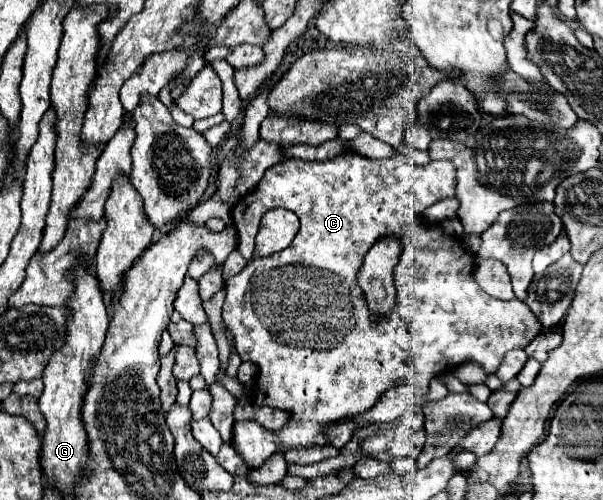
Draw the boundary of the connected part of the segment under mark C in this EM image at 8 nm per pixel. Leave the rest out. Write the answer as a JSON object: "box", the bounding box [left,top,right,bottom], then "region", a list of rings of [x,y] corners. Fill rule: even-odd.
{"box":[223,151,543,469],"region":[[[347,151],[347,153],[341,153],[329,161],[301,161],[301,159],[285,159],[281,165],[273,165],[273,169],[267,169],[263,179],[257,183],[257,187],[247,193],[245,197],[241,197],[233,209],[231,209],[231,217],[233,217],[233,223],[235,223],[235,229],[237,229],[237,251],[247,257],[247,267],[237,273],[235,277],[231,277],[227,283],[225,283],[225,291],[227,291],[227,297],[225,297],[225,303],[223,303],[223,323],[227,325],[229,333],[233,335],[233,343],[235,343],[235,349],[239,353],[239,357],[243,361],[249,361],[249,363],[255,363],[257,369],[259,369],[259,375],[257,375],[257,383],[255,387],[251,389],[251,403],[255,405],[267,405],[267,407],[275,407],[275,409],[285,409],[285,411],[291,411],[291,419],[287,421],[284,427],[279,432],[267,431],[257,422],[254,421],[238,421],[233,425],[233,439],[231,439],[231,445],[233,449],[237,451],[237,455],[243,459],[243,463],[249,467],[249,469],[257,469],[261,467],[271,455],[275,453],[287,453],[289,449],[295,449],[295,447],[323,447],[323,445],[329,445],[327,437],[325,437],[325,429],[327,425],[331,423],[339,423],[343,419],[353,419],[365,411],[369,411],[377,399],[381,397],[381,393],[385,393],[387,389],[395,387],[395,385],[401,385],[401,383],[419,383],[421,387],[429,387],[429,381],[443,373],[443,371],[453,371],[455,367],[459,367],[461,363],[469,363],[469,361],[475,361],[483,367],[483,371],[487,375],[495,373],[497,371],[497,365],[501,365],[501,359],[507,351],[513,351],[513,349],[525,349],[537,335],[543,333],[543,325],[541,321],[535,317],[535,313],[519,299],[511,299],[511,301],[501,301],[501,299],[495,299],[495,297],[489,297],[479,285],[477,281],[473,281],[473,261],[477,261],[477,257],[453,235],[447,235],[445,229],[439,225],[439,223],[433,223],[429,225],[425,221],[425,215],[423,215],[423,209],[427,209],[429,205],[441,201],[441,199],[449,199],[449,197],[455,197],[455,185],[457,185],[457,179],[455,179],[455,165],[451,161],[429,161],[427,165],[419,167],[415,163],[411,163],[405,155],[397,153],[393,157],[387,157],[387,159],[381,159],[381,161],[373,161],[369,157],[361,157],[359,153],[353,153],[353,151]],[[277,207],[283,207],[283,209],[289,209],[293,211],[299,221],[301,221],[301,229],[299,233],[295,235],[293,243],[275,253],[275,255],[269,255],[269,257],[261,257],[261,259],[253,259],[253,247],[255,247],[255,235],[259,231],[259,221],[261,217],[265,215],[265,211],[269,209],[277,209]],[[415,215],[415,222],[405,225],[407,223],[407,217],[413,217]],[[385,235],[393,235],[397,237],[402,244],[402,251],[399,257],[399,263],[395,267],[395,287],[397,287],[397,305],[399,305],[399,319],[403,321],[405,329],[381,329],[381,319],[375,319],[371,317],[371,313],[367,311],[367,303],[363,299],[363,293],[357,285],[357,273],[361,269],[361,261],[365,257],[365,253],[373,247],[373,243]]]}

